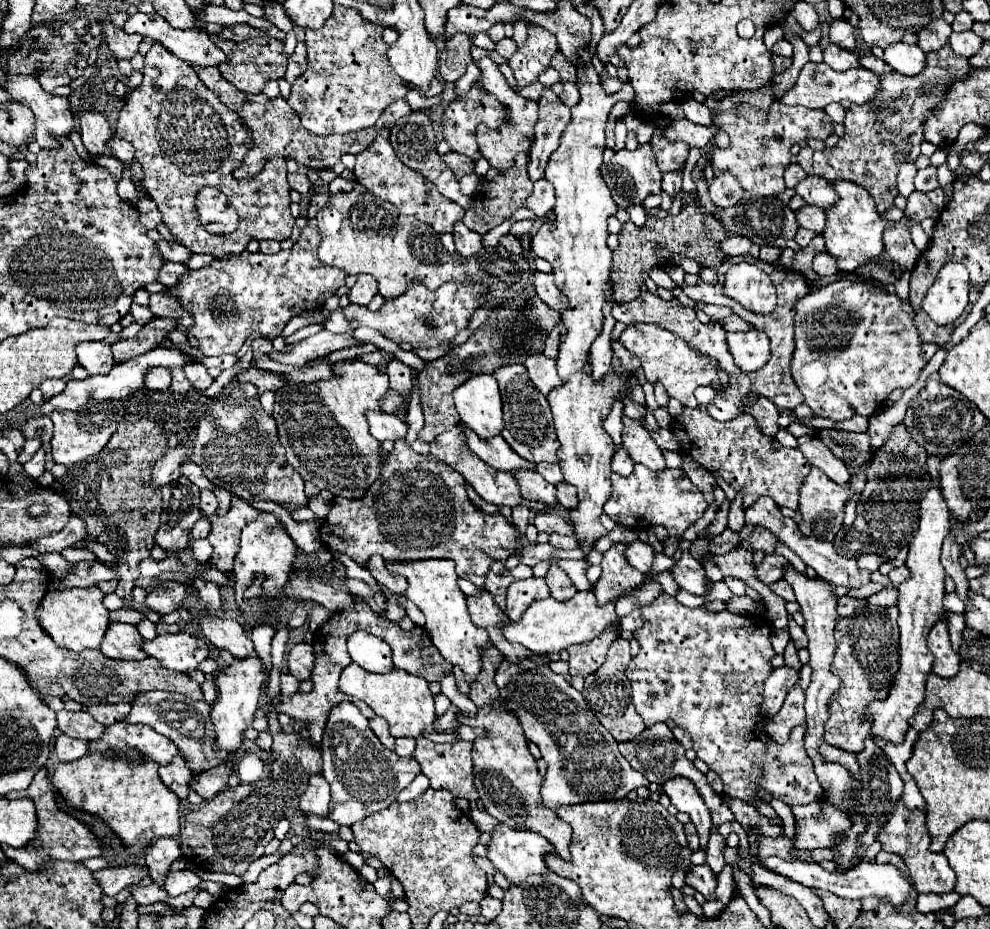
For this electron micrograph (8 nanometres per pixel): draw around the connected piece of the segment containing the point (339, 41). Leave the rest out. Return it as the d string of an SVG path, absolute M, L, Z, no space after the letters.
M335 5L331 19L321 29L305 29L305 45L307 69L291 85L287 103L297 111L303 127L315 135L373 127L383 109L409 91L393 75L381 27L367 23L355 9Z

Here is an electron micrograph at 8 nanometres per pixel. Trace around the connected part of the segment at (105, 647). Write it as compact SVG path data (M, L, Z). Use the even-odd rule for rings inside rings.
M111 623L107 635L103 637L99 651L109 659L141 661L147 657L147 653L141 649L141 645L143 645L143 637L139 635L135 625Z

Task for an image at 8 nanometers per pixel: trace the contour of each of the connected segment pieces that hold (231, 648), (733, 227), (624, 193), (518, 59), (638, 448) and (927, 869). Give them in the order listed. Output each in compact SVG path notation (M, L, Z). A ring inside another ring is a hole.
M201 617L199 621L203 635L223 651L229 651L235 659L249 659L255 657L255 647L249 635L241 629L241 625L233 619L219 619L219 617Z
M701 191L699 193L699 199L701 199L701 205L705 207L705 211L717 215L723 223L723 227L729 231L729 233L735 233L735 235L747 235L749 239L753 239L755 245L771 245L771 247L785 247L789 239L795 237L799 225L797 225L797 219L795 219L795 213L781 203L779 197L759 197L759 195L747 195L747 199L743 199L743 203L735 205L735 207L729 207L729 209L719 209L711 203L709 199L709 193L707 191Z
M651 143L639 145L635 151L617 151L611 159L611 167L603 167L601 175L615 203L623 209L631 203L643 203L647 195L661 191L661 171Z
M527 29L527 41L513 53L509 65L513 67L517 87L537 81L539 73L549 67L551 57L557 53L555 35L545 29Z
M623 417L622 446L629 453L629 457L635 463L641 463L653 471L665 469L665 457L663 451L657 447L653 437L647 433L647 429L629 417Z
M897 803L897 809L893 811L891 819L887 821L887 827L883 827L883 831L879 831L877 839L883 843L885 851L891 853L899 853L909 869L909 875L915 883L917 893L949 893L955 889L955 881L957 875L955 871L949 867L947 857L943 853L933 853L929 851L929 833L925 829L925 813L921 811L907 811L901 803Z

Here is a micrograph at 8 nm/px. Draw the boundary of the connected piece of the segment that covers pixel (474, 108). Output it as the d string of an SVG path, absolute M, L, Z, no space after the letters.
M473 83L471 89L449 103L449 107L443 111L443 119L441 119L441 131L443 131L443 141L451 147L451 151L457 151L457 153L463 153L467 157L471 157L473 161L477 161L481 157L481 151L479 151L479 145L475 141L475 133L477 133L477 127L481 123L485 123L489 129L499 129L503 123L507 123L511 117L511 111L499 103L491 93L483 91L483 87L479 83Z

